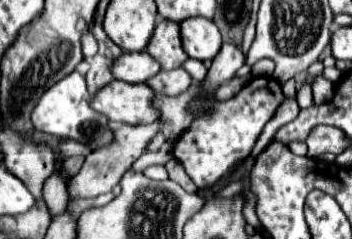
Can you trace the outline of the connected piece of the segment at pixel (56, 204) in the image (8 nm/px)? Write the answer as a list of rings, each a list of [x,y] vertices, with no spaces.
[[[54,167],[52,175],[46,179],[42,193],[44,193],[44,201],[52,215],[58,215],[60,211],[64,211],[64,207],[68,203],[68,193],[66,193],[64,181],[60,181],[58,167]]]

